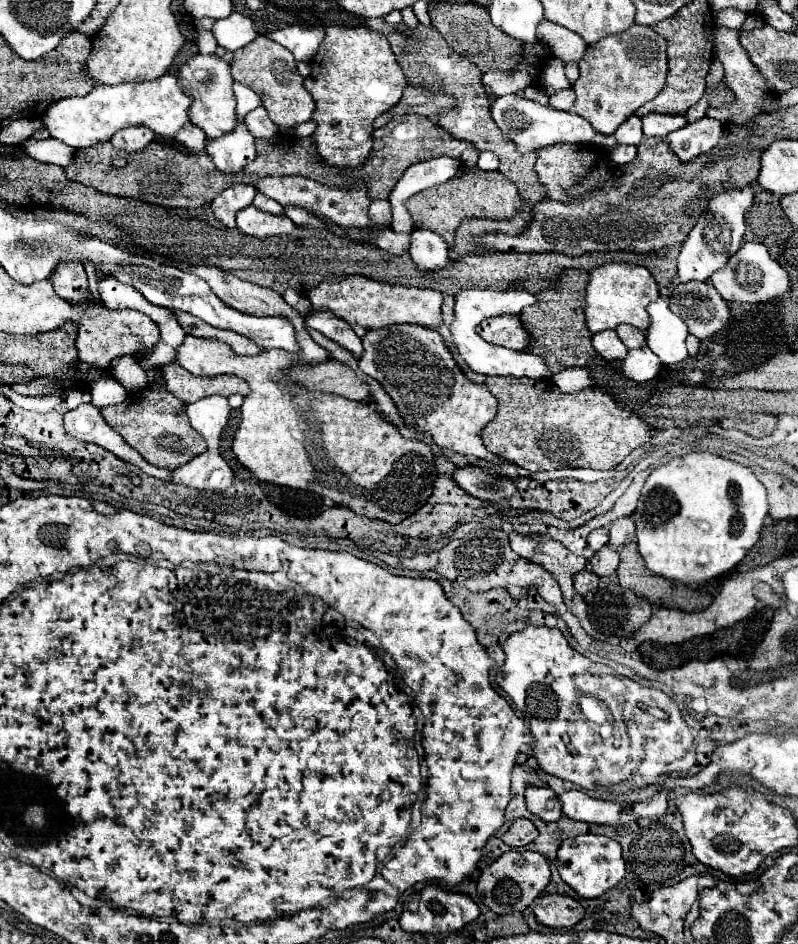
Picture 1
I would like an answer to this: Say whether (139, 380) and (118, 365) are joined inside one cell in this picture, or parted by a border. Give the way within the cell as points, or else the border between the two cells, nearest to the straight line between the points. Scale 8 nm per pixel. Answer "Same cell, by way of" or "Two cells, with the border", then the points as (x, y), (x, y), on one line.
Same cell, by way of (129, 370)

